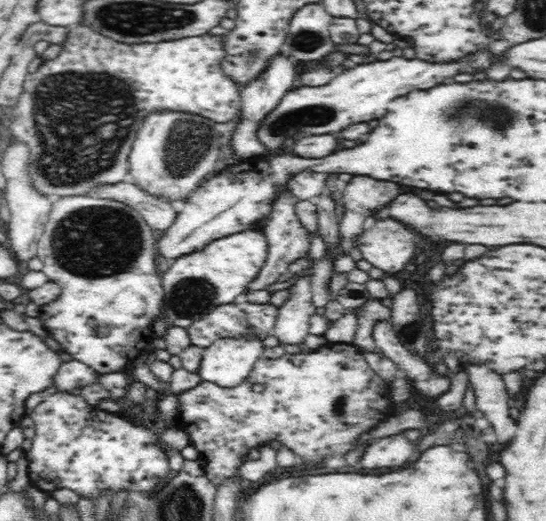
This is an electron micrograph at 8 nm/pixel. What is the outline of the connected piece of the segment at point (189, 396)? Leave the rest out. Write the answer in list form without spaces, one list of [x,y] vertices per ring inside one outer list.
[[[334,343],[320,347],[315,352],[300,353],[299,355],[290,355],[286,352],[280,359],[261,359],[254,365],[250,375],[248,375],[244,381],[240,381],[238,385],[234,386],[235,387],[232,388],[224,388],[220,385],[201,380],[193,389],[176,395],[179,397],[179,402],[181,403],[181,406],[177,409],[175,414],[177,424],[183,427],[189,435],[190,444],[199,451],[205,472],[204,474],[206,477],[210,478],[210,481],[212,481],[215,486],[220,485],[220,483],[224,481],[224,477],[232,477],[232,475],[239,476],[238,468],[243,462],[249,460],[246,451],[250,451],[250,447],[261,447],[262,445],[269,444],[271,440],[276,440],[279,443],[288,445],[290,450],[294,451],[294,453],[300,453],[300,455],[306,455],[306,457],[308,457],[308,455],[312,455],[310,443],[312,443],[312,441],[318,441],[318,459],[304,459],[304,461],[308,461],[308,463],[316,463],[316,461],[324,461],[324,459],[330,457],[330,455],[344,455],[346,451],[350,451],[350,449],[354,447],[354,445],[352,445],[354,439],[356,439],[360,433],[364,433],[364,429],[376,425],[374,421],[380,423],[380,421],[384,421],[384,419],[388,419],[388,417],[392,415],[392,411],[390,411],[390,395],[386,393],[384,381],[369,367],[363,357],[362,349],[354,344]]]

